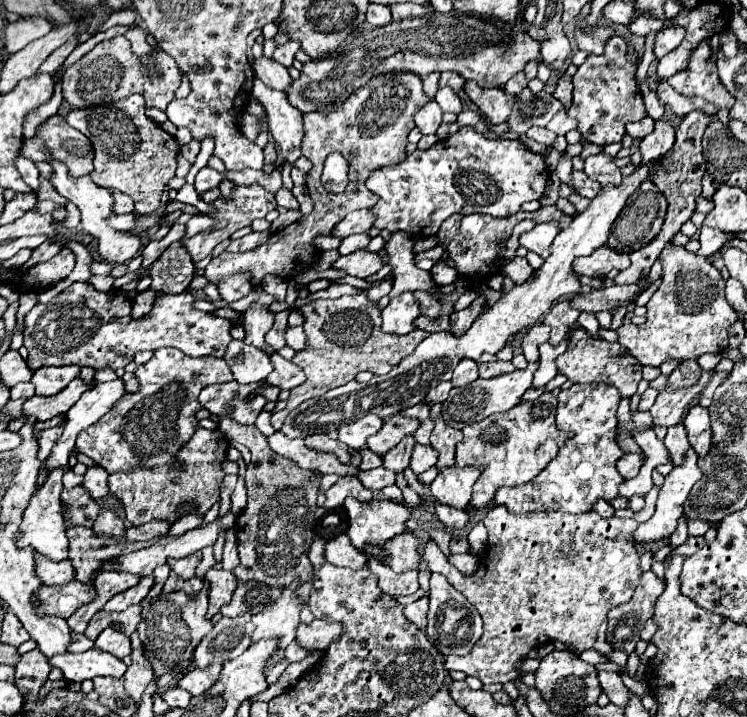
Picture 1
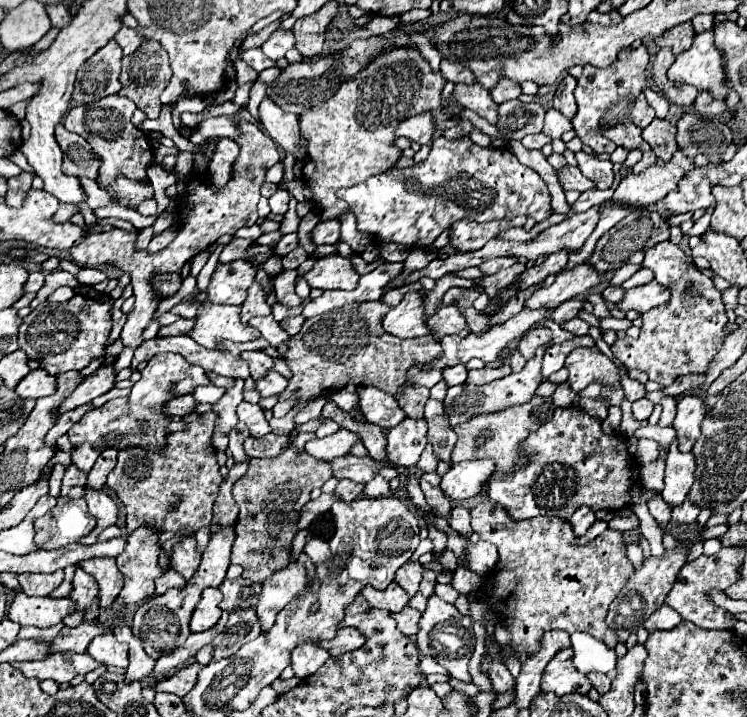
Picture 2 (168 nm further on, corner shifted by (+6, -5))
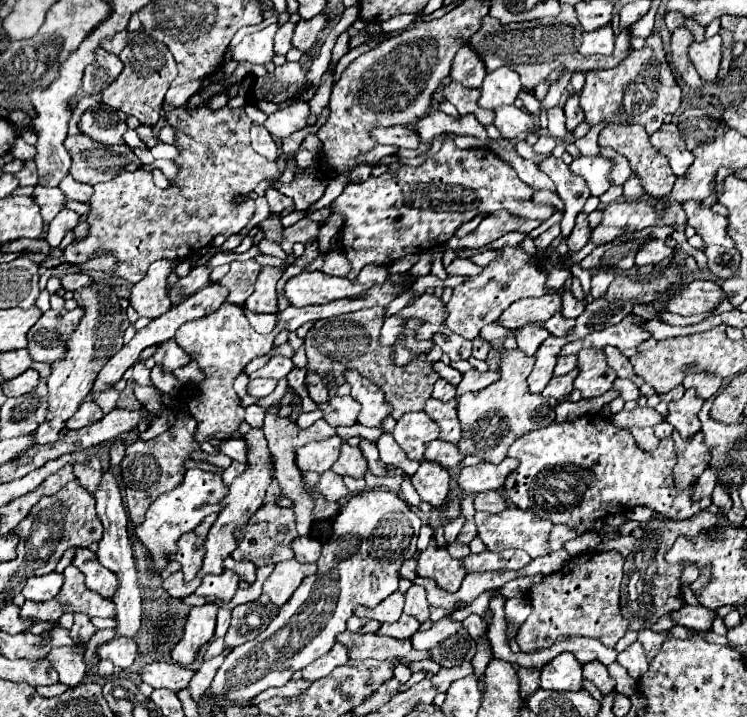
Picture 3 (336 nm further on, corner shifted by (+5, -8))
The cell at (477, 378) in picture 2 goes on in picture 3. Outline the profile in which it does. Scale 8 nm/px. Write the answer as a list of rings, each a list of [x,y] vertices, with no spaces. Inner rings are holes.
[[[469,370],[469,372],[465,372],[463,374],[463,380],[461,380],[461,384],[457,386],[457,398],[459,396],[463,396],[465,392],[477,392],[477,390],[483,390],[485,386],[489,386],[489,384],[493,384],[493,382],[497,382],[499,380],[499,372],[477,372],[477,370]]]

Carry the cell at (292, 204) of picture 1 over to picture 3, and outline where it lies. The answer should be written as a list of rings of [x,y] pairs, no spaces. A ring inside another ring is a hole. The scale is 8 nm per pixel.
[[[269,188],[269,190],[265,192],[265,198],[267,198],[269,206],[271,206],[271,214],[281,214],[283,210],[287,210],[287,208],[293,206],[293,198],[281,194],[281,192],[275,190],[275,188]]]

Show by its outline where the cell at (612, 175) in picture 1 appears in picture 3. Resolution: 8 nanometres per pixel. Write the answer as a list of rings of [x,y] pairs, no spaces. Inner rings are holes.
[[[579,156],[571,162],[571,172],[585,178],[585,182],[591,188],[593,196],[601,196],[609,190],[609,172],[613,168],[613,162],[603,156]]]

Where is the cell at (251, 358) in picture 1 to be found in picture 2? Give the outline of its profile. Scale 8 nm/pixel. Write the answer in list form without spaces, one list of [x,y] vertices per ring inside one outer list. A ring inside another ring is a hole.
[[[246,351],[242,355],[250,365],[250,377],[254,381],[268,375],[268,371],[272,371],[272,367],[274,367],[274,359],[268,357],[264,351]]]

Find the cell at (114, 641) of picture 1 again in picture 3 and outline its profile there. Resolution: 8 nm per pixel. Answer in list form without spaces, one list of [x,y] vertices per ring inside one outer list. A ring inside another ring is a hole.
[[[117,636],[111,642],[101,644],[97,652],[99,652],[101,660],[111,660],[117,668],[129,668],[137,656],[137,644],[135,644],[135,640]]]

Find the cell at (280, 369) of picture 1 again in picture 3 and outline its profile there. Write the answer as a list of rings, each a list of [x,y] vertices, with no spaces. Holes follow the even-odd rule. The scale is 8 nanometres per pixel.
[[[257,378],[249,382],[249,394],[255,398],[263,398],[267,394],[271,394],[277,386],[277,380],[265,380],[265,378]]]

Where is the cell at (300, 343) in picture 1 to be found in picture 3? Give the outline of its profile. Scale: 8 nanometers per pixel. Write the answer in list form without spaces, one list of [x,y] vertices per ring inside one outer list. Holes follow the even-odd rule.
[[[245,312],[249,324],[261,332],[261,334],[269,334],[273,332],[275,328],[275,322],[277,322],[277,314],[255,314],[255,312]]]

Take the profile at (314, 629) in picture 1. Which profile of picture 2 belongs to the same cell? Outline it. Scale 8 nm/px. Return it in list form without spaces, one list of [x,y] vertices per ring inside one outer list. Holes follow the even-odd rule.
[[[342,627],[340,633],[332,641],[324,641],[324,643],[320,643],[320,647],[324,647],[326,651],[330,651],[332,657],[336,657],[336,655],[342,655],[342,653],[360,649],[364,643],[366,643],[366,637],[358,629]]]

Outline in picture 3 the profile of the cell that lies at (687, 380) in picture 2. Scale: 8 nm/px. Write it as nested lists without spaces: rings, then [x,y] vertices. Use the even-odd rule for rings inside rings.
[[[689,374],[689,376],[683,380],[683,386],[685,386],[685,390],[693,388],[693,390],[697,392],[699,398],[707,400],[707,398],[711,398],[711,396],[715,396],[715,394],[719,392],[721,382],[723,382],[723,380],[717,378],[717,376],[707,376],[707,374]]]

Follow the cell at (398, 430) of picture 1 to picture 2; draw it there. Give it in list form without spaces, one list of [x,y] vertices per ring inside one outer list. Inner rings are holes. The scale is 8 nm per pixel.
[[[404,419],[390,429],[388,437],[388,457],[392,463],[412,467],[418,463],[426,447],[426,421],[424,419]]]

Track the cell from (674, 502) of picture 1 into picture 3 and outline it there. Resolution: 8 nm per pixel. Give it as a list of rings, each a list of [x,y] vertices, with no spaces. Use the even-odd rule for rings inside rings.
[[[675,432],[675,448],[677,448],[677,464],[673,470],[673,478],[675,478],[677,490],[683,492],[707,468],[707,464],[709,464],[707,450],[709,448],[703,444],[701,432],[697,432],[697,436],[693,436],[689,442],[679,438],[679,434]]]

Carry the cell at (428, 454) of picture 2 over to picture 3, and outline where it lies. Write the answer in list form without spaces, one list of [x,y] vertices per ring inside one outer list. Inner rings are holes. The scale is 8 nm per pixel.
[[[433,440],[425,446],[425,456],[423,460],[433,460],[441,464],[443,468],[453,468],[457,466],[465,456],[457,450],[455,444],[447,444],[443,440]]]

